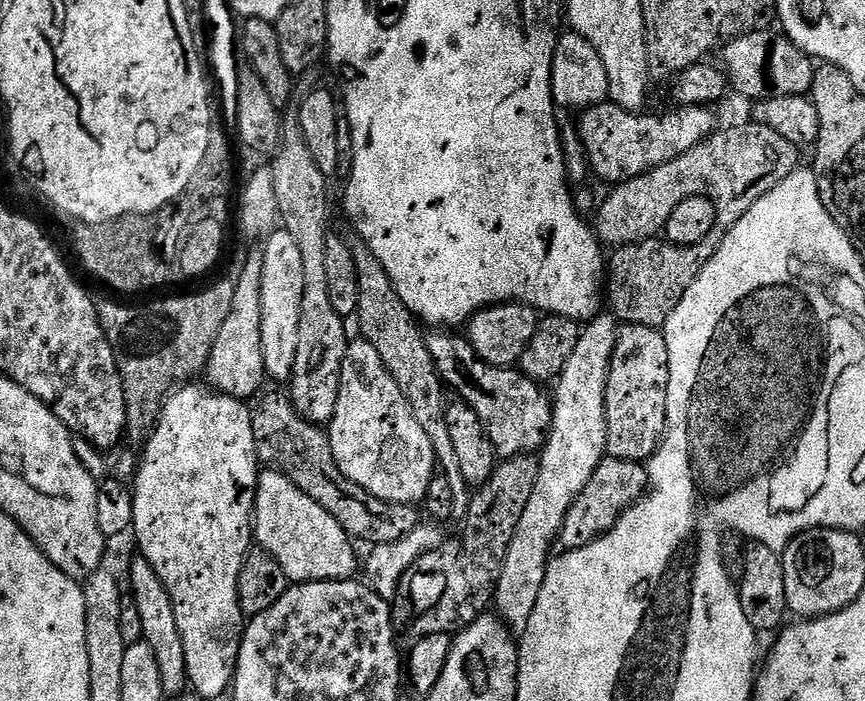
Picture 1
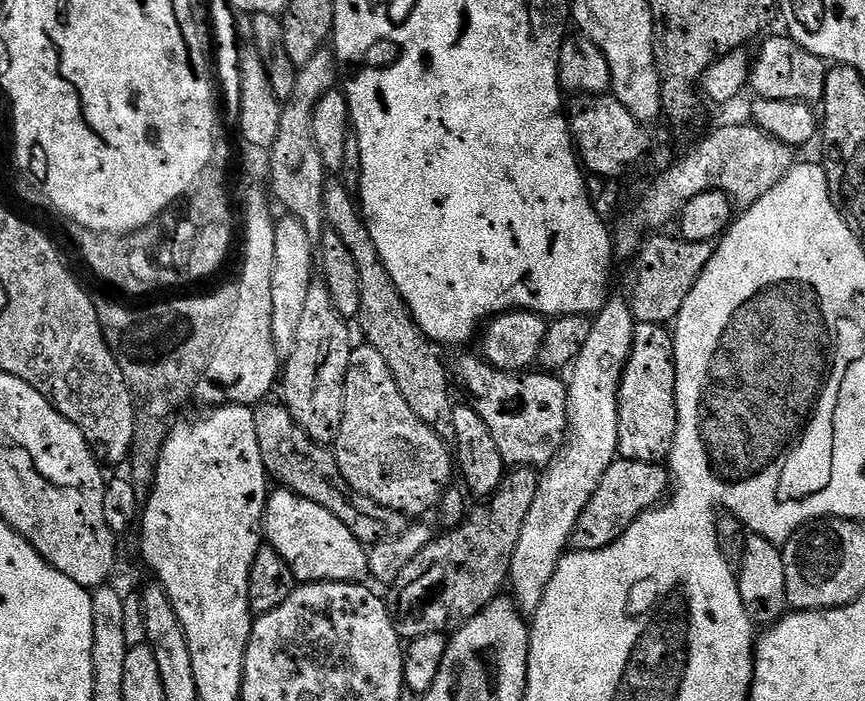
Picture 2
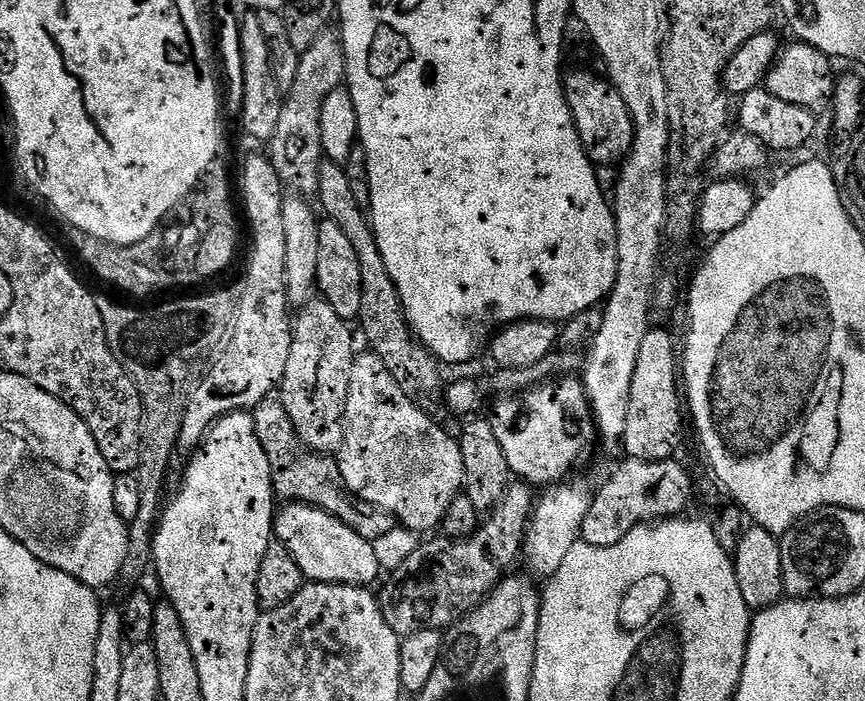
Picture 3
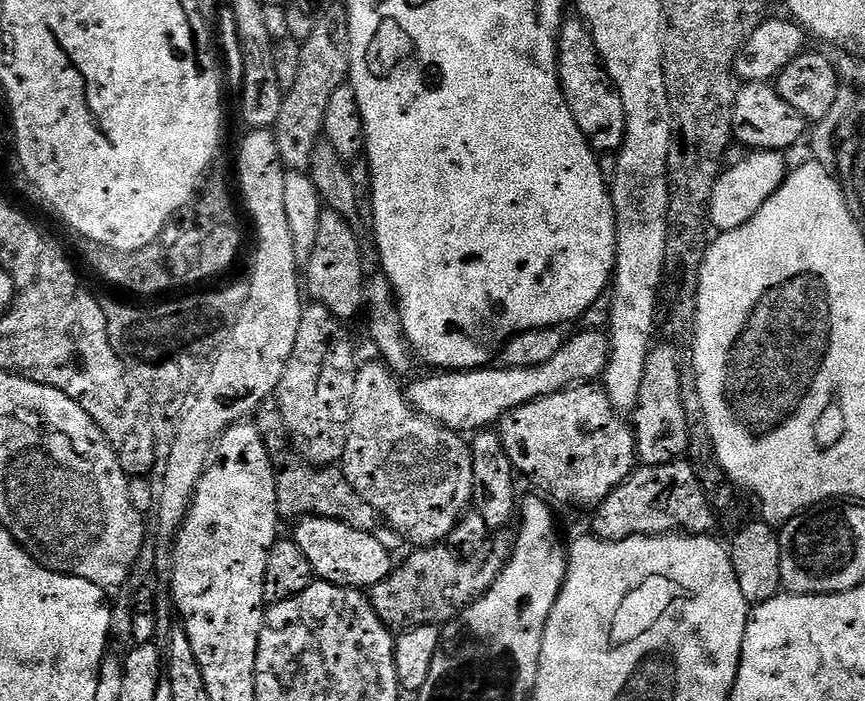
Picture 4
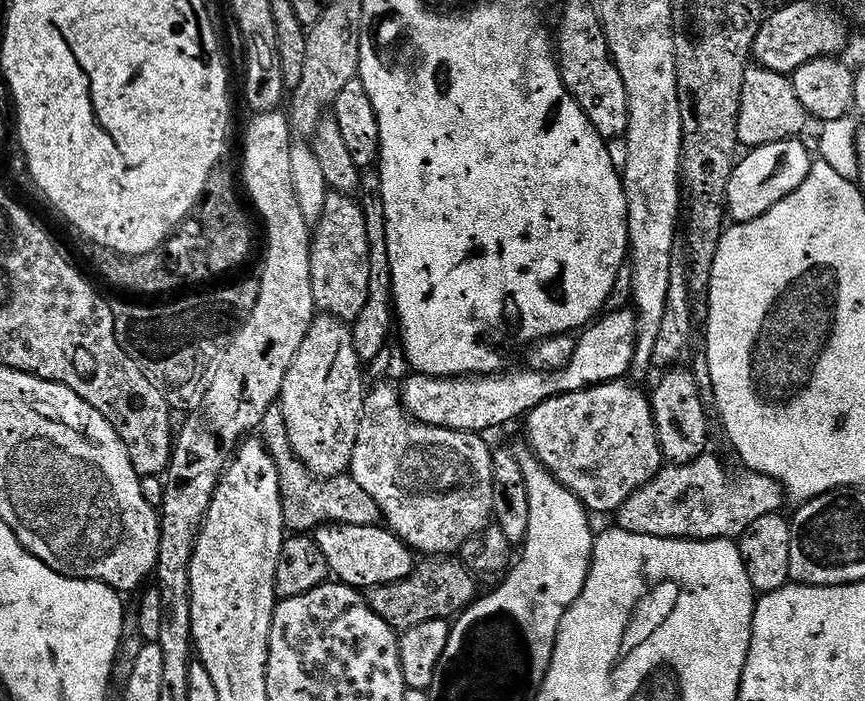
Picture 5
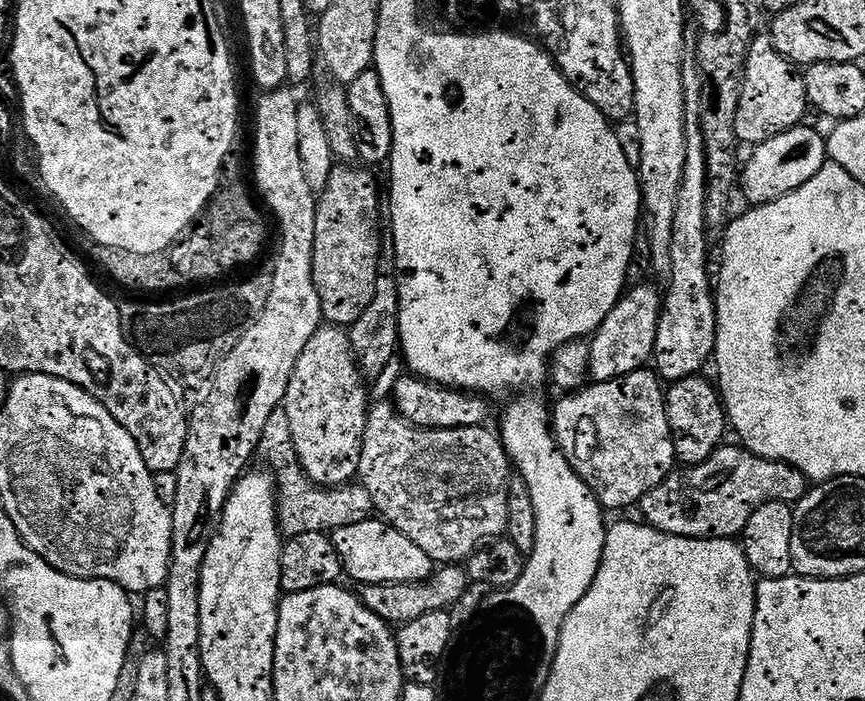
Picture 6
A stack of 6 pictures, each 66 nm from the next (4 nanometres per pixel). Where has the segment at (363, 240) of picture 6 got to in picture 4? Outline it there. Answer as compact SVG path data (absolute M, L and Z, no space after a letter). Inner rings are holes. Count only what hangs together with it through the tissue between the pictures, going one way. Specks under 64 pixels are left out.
M324 210L320 213L320 225L318 234L314 242L314 250L306 260L306 288L311 299L328 308L335 316L339 316L341 321L348 322L351 316L356 316L366 304L366 271L364 272L364 256L360 253L360 240L356 237L356 232L348 224L341 213L331 210Z

